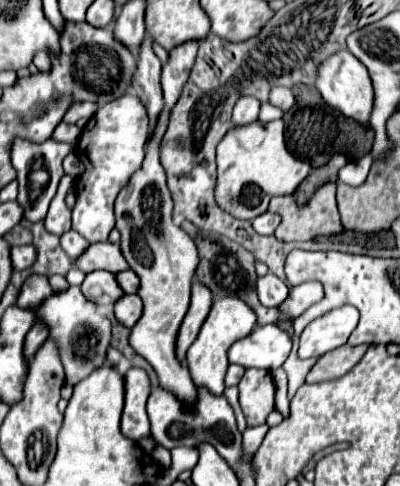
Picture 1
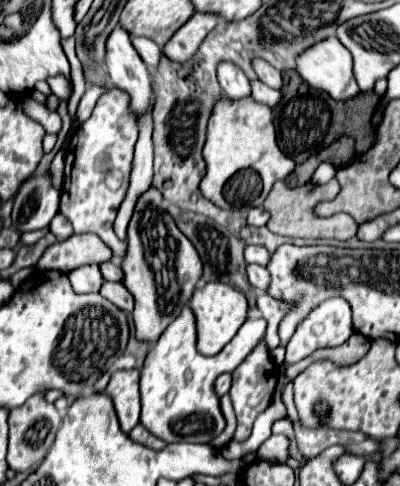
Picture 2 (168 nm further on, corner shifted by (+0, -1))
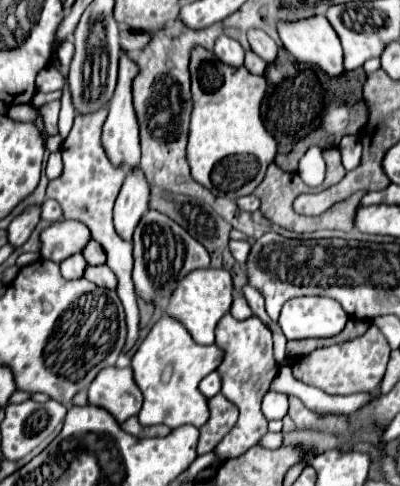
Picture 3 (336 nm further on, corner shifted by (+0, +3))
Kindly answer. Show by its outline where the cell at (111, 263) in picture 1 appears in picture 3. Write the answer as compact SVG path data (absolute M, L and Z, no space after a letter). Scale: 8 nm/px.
M59 220L51 226L47 226L41 234L41 256L45 260L61 262L67 256L73 256L75 252L81 252L85 244L89 242L91 234L89 228L75 220Z

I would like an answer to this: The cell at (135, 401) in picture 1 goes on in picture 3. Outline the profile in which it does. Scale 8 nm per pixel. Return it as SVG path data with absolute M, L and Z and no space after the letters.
M103 368L89 386L89 404L105 408L117 422L125 422L141 408L141 390L137 388L131 368Z

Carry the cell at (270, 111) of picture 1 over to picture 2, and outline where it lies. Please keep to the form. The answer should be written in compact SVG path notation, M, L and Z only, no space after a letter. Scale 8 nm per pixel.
M253 80L251 82L251 88L253 88L253 98L255 102L261 102L261 104L267 104L269 108L275 108L281 100L281 92L279 90L273 90L269 86L263 86L261 80Z

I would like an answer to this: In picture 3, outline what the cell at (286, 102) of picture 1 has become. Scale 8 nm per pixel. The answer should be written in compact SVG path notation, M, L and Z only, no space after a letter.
M259 28L249 30L249 46L257 52L265 62L273 62L277 58L277 44L267 32L259 32Z

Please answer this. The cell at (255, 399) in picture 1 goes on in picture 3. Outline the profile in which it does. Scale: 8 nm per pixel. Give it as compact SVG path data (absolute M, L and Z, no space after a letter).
M231 314L223 316L223 320L219 320L219 328L215 328L215 346L225 352L223 362L217 368L221 376L221 394L239 408L237 424L213 450L217 454L217 462L223 464L231 458L239 458L267 434L267 420L261 412L261 400L277 376L279 364L273 358L271 330L257 316L247 320L235 320Z

